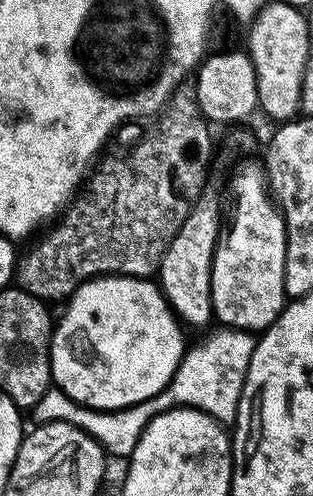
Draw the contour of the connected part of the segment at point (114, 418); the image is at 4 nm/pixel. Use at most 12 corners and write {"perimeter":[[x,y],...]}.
{"perimeter":[[218,326],[155,397],[99,412],[50,386],[33,423],[70,423],[110,456],[133,454],[172,407],[237,422],[257,339]]}

